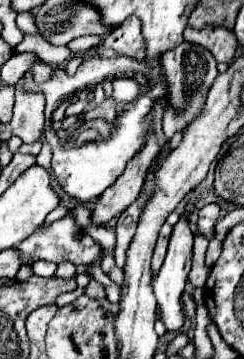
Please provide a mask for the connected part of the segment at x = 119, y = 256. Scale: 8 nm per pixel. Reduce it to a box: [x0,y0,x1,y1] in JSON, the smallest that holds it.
[115,166,157,268]

